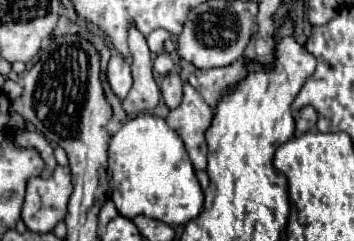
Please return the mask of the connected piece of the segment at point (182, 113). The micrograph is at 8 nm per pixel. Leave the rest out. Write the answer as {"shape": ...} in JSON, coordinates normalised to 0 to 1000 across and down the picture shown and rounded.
{"shape":[[[534,344],[517,353],[517,427],[477,461],[472,519],[517,577],[534,660],[551,701],[585,693],[585,593],[579,544],[596,519],[602,452],[568,411],[568,394]]]}

